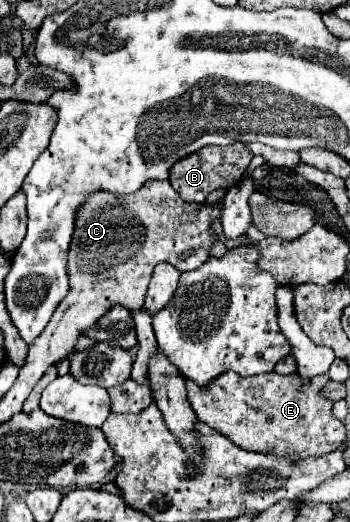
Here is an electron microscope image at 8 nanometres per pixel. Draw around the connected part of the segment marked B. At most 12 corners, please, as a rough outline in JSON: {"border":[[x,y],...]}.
{"border":[[247,143],[207,145],[171,171],[185,201],[241,183]]}

